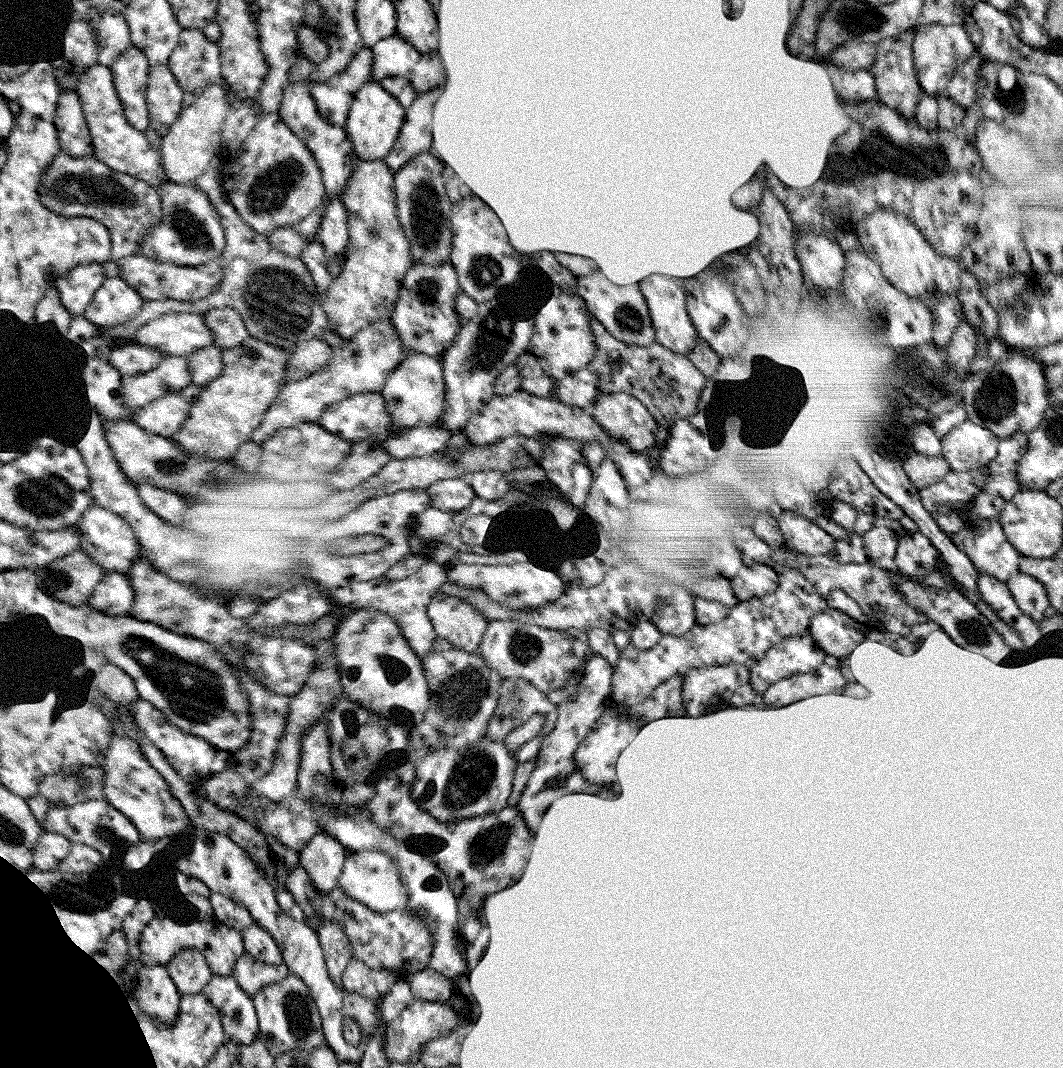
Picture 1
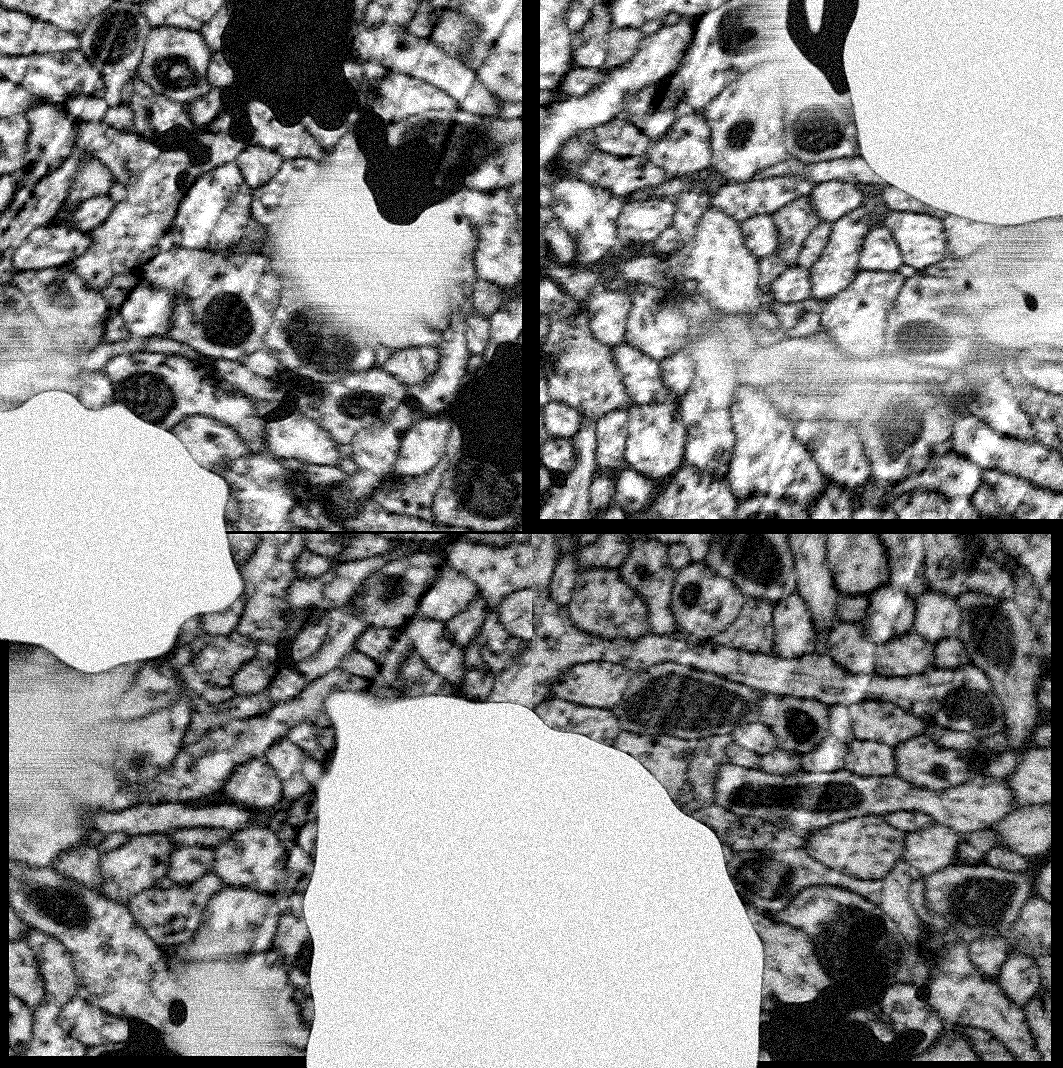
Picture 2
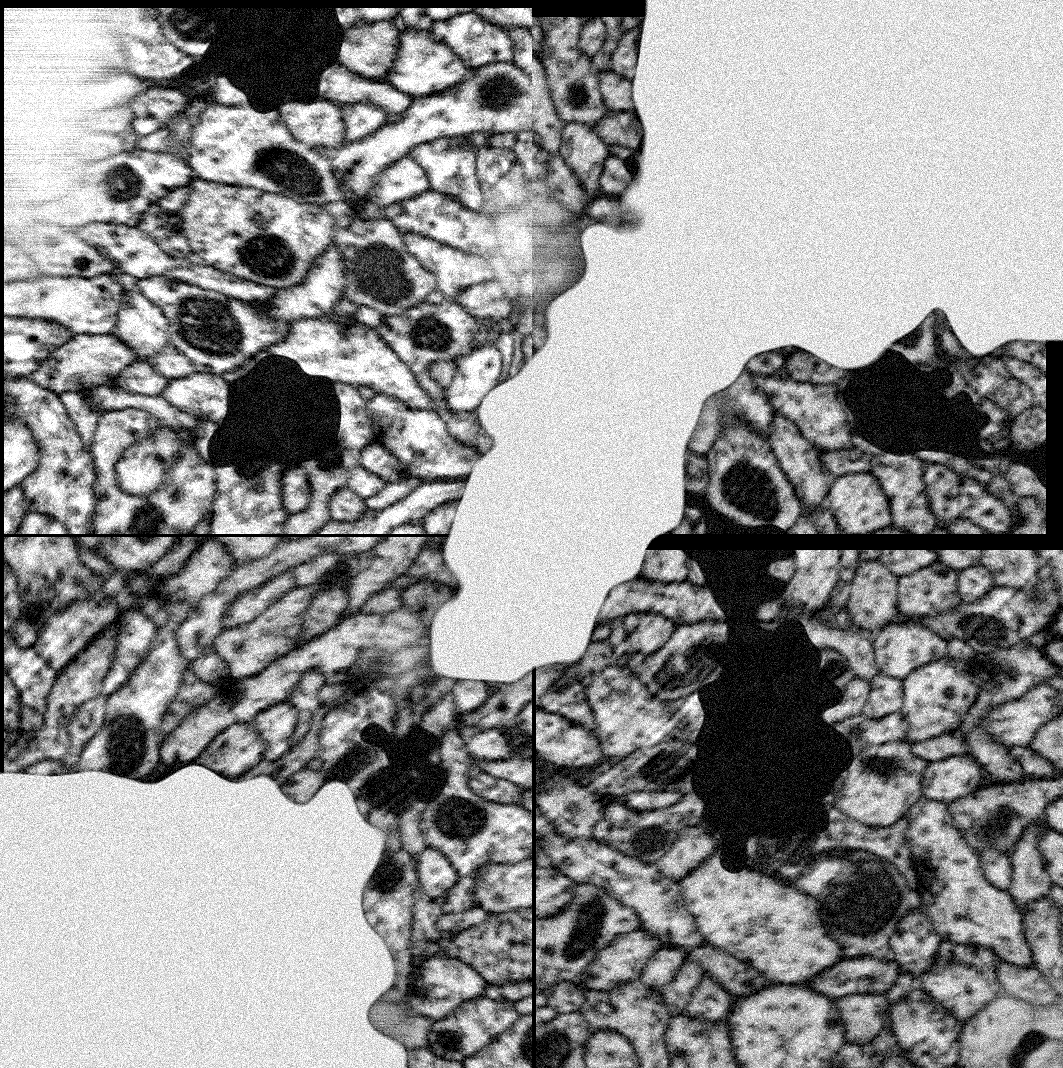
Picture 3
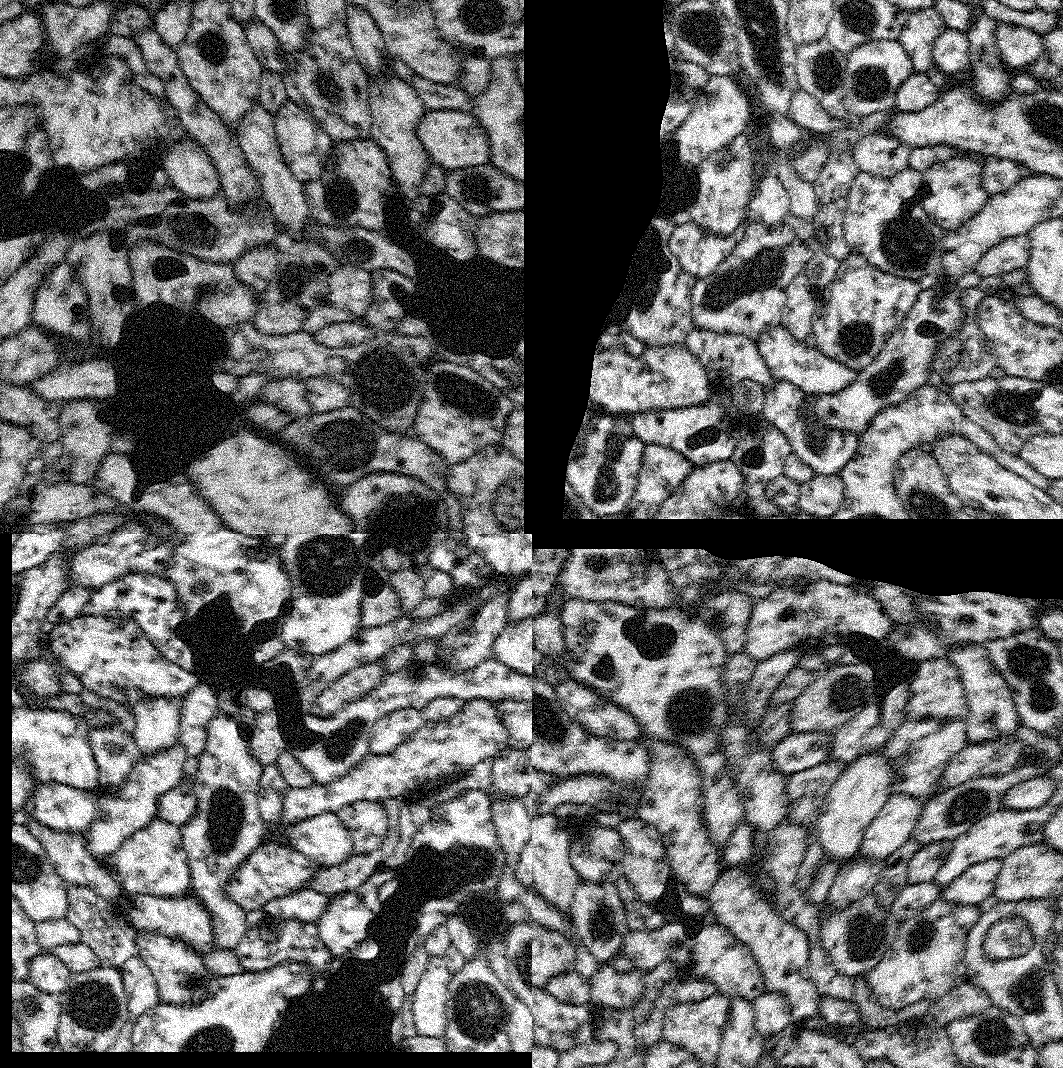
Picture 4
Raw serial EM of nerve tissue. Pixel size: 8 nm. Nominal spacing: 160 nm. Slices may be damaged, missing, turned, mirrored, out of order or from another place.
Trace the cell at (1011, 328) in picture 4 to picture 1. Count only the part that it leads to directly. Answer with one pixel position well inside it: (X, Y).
(405, 596)

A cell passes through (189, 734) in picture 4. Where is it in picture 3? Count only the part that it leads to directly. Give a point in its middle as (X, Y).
(136, 635)

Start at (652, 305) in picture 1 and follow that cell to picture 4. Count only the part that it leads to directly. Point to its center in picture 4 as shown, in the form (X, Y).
(168, 294)

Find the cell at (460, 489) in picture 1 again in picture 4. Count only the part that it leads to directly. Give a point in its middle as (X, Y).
(664, 1062)

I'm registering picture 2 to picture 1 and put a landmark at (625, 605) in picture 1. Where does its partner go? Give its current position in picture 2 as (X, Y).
(344, 519)

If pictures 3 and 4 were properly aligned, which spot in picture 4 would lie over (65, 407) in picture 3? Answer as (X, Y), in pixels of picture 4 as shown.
(126, 539)

